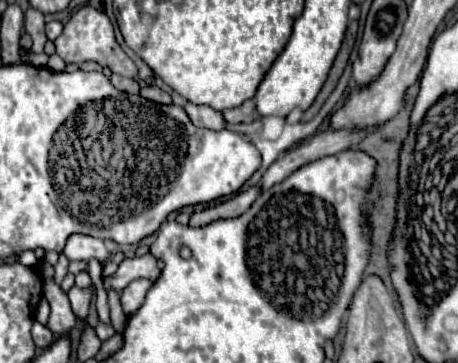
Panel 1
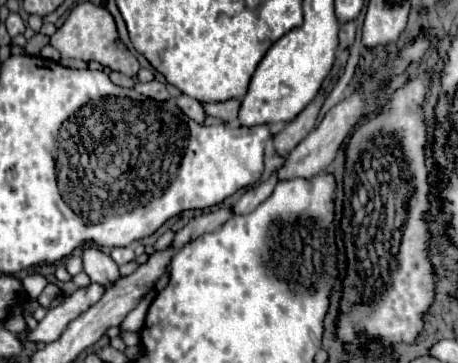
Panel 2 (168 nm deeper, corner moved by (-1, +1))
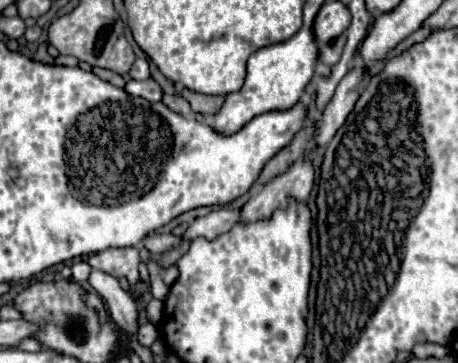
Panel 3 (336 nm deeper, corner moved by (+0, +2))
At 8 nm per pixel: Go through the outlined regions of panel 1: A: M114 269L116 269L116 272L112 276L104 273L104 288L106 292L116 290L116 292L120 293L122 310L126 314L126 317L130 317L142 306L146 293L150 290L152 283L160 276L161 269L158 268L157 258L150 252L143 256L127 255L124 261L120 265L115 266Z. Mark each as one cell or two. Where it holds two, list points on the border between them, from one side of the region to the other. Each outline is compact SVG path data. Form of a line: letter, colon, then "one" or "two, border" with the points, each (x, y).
A: two, border (152, 282), (146, 277), (134, 279), (121, 293)

